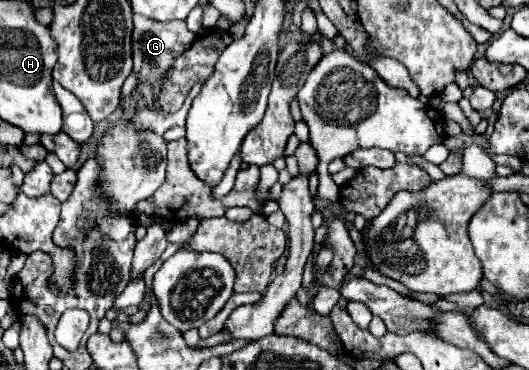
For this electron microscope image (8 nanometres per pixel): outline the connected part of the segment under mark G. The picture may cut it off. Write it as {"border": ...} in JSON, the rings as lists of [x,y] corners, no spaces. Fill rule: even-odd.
{"border":[[[134,21],[134,33],[132,33],[132,51],[134,51],[134,71],[138,73],[140,81],[150,81],[154,87],[154,95],[158,95],[162,77],[170,69],[172,61],[182,55],[182,51],[188,49],[196,39],[194,33],[188,31],[186,21]]]}

